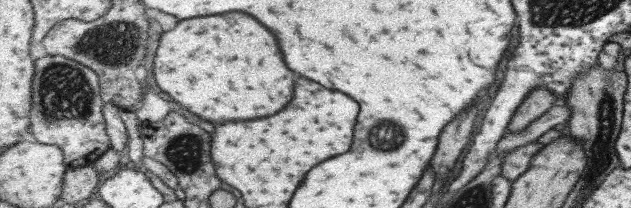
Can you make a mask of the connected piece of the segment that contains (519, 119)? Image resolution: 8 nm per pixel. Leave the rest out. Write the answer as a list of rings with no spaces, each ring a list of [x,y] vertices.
[[[541,86],[535,88],[535,91],[529,92],[525,102],[517,108],[517,113],[509,125],[508,132],[523,132],[535,121],[540,120],[546,115],[553,105],[559,103],[558,96],[551,92],[549,88]]]

